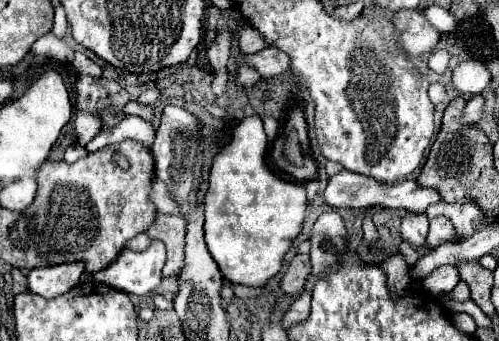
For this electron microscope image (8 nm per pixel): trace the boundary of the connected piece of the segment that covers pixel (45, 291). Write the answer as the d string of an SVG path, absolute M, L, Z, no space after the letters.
M72 261L72 263L60 263L50 267L36 267L28 273L28 287L32 293L42 297L58 297L74 287L74 283L80 279L86 263L84 261Z

